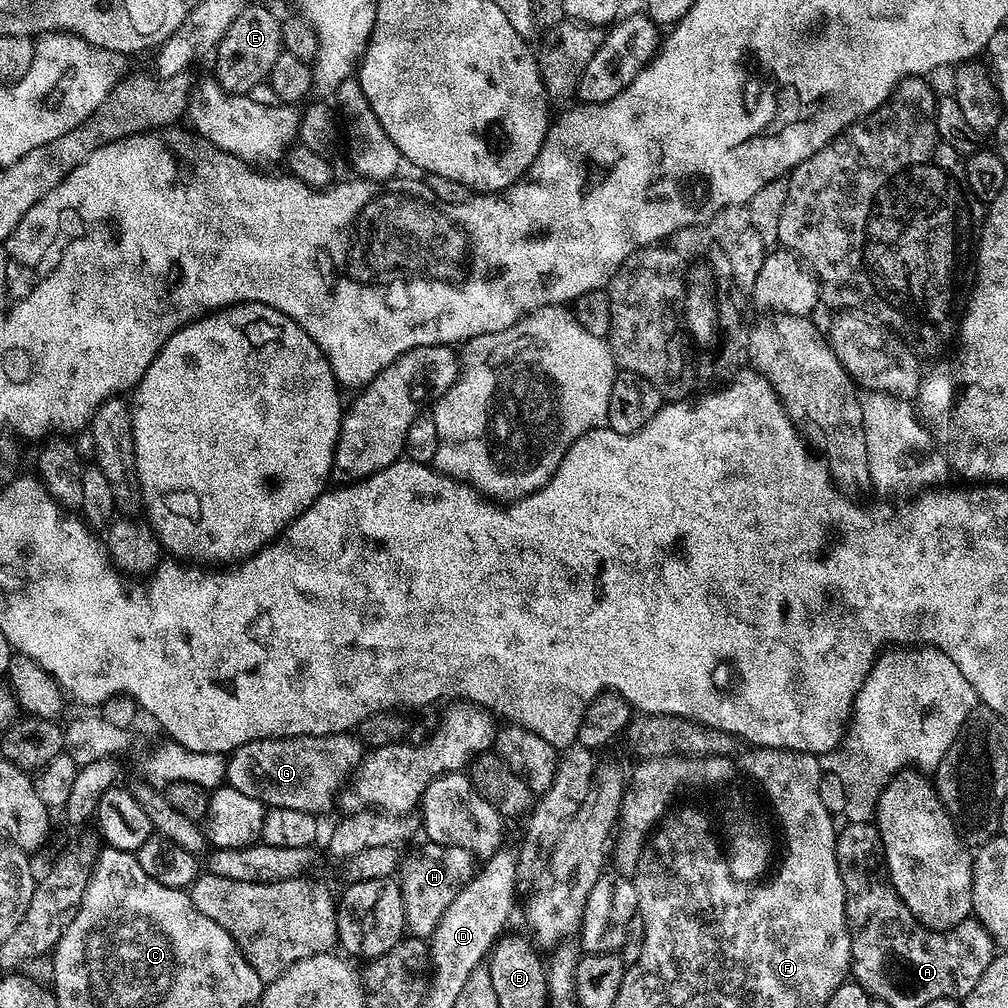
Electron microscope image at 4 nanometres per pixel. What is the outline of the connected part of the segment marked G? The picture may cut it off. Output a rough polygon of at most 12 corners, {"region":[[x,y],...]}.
{"region":[[349,737],[233,748],[227,787],[321,814],[352,768]]}

